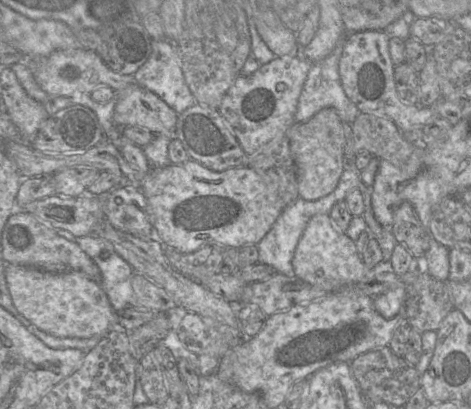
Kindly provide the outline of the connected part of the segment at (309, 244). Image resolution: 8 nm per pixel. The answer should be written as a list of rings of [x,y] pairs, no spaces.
[[[318,214],[309,220],[297,244],[292,267],[294,276],[327,292],[360,282],[372,269],[362,261],[355,241],[336,228],[330,214]]]

